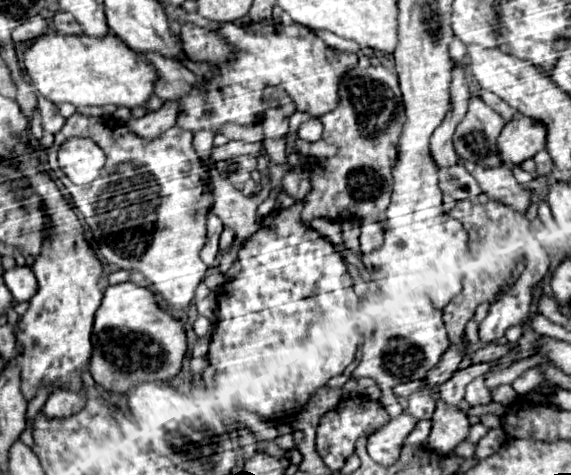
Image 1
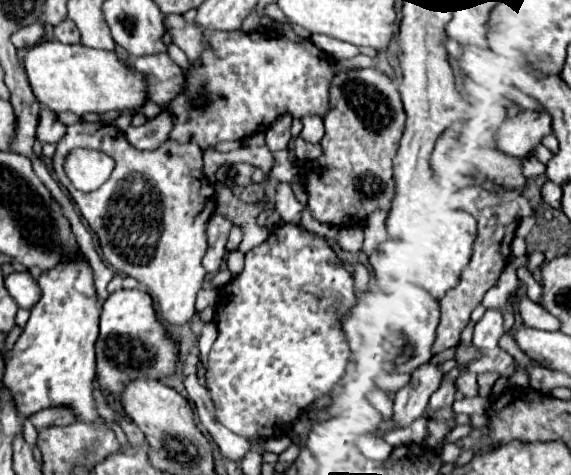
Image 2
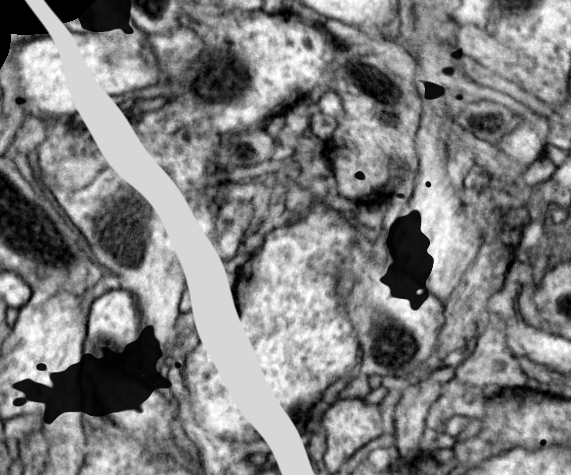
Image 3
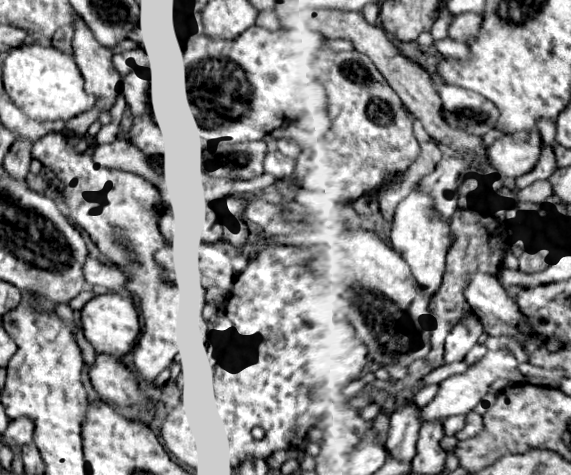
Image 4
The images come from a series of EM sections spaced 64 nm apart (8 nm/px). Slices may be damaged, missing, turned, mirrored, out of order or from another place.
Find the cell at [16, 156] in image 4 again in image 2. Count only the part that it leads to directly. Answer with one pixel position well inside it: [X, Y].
[51, 130]

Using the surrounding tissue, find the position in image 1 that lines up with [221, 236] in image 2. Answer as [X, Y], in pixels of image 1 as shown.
[217, 230]

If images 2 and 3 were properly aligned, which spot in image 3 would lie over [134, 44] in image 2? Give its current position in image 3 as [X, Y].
[157, 24]

